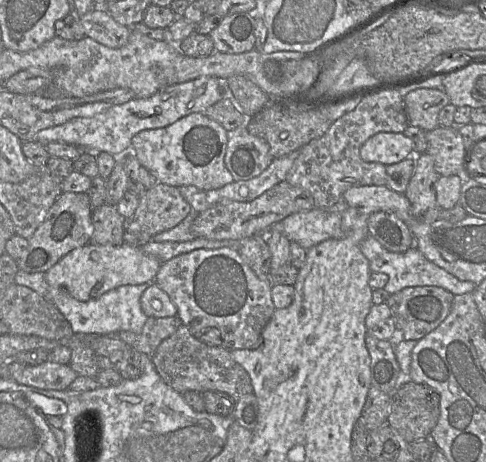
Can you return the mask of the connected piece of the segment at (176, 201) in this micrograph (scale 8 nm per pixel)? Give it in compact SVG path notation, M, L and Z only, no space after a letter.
M157 183L140 196L133 218L152 237L172 229L191 212L192 207L180 194L179 187Z

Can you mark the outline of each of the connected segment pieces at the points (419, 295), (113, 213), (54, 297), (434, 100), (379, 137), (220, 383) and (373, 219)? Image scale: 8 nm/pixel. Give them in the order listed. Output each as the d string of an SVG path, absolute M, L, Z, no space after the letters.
M437 286L406 287L392 294L387 301L396 323L394 336L390 339L393 348L402 340L418 341L437 328L450 314L455 295Z
M104 203L92 212L93 234L89 243L118 246L124 243L124 226L127 221L116 205Z
M19 270L15 276L15 284L26 286L52 301L70 323L74 334L113 335L120 331L140 333L148 318L142 311L140 297L153 283L156 283L155 280L139 285L119 286L99 298L83 302L73 298L64 289L51 289L46 282L45 273L27 273Z
M419 88L404 97L405 112L410 126L430 131L439 126L438 115L441 109L450 104L444 91Z
M382 132L370 137L360 148L365 162L378 162L385 166L398 163L414 152L414 141L403 133Z
M183 324L160 343L151 359L162 380L180 394L186 391L219 391L239 399L253 393L249 374L232 358L230 350L196 338Z
M392 211L370 214L367 224L370 235L390 252L402 253L415 246L409 227Z

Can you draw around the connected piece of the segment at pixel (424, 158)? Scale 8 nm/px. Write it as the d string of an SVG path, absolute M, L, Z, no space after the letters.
M426 152L421 153L404 193L411 203L415 217L422 218L429 210L437 207L435 183L439 177L434 167L433 157Z

